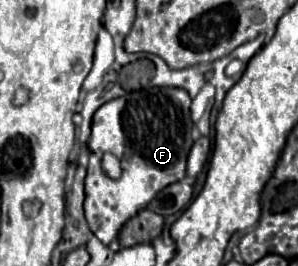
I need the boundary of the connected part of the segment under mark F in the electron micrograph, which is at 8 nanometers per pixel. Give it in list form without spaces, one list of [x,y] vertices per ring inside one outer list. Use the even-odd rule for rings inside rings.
[[[149,88],[127,92],[99,106],[93,114],[89,148],[89,166],[85,176],[85,218],[91,232],[111,244],[119,234],[119,224],[145,208],[167,184],[185,178],[187,152],[191,150],[191,96],[183,88]],[[111,152],[121,162],[121,178],[113,180],[101,174],[101,154]]]

